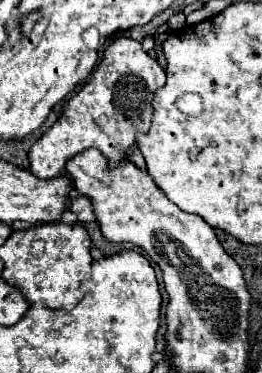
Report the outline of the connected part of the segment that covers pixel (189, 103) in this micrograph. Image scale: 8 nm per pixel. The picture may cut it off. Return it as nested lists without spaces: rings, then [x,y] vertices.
[[[188,93],[184,105],[186,105],[186,115],[200,115],[200,111],[202,111],[202,99],[198,95]]]

